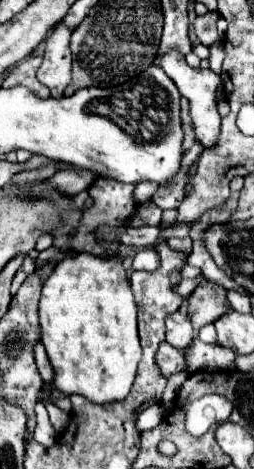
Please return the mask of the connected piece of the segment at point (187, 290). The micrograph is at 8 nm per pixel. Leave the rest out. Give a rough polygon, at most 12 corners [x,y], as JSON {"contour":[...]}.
{"contour":[[203,276],[193,280],[181,280],[173,286],[177,296],[185,298],[197,284],[205,280]]}

